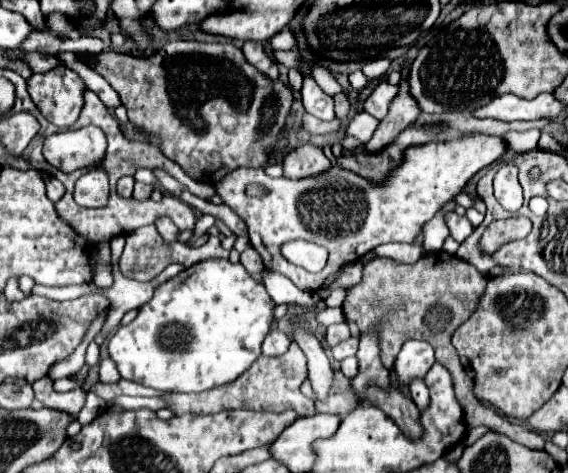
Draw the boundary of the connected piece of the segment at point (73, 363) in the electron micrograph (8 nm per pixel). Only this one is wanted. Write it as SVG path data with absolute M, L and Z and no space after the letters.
M101 314L97 320L93 320L91 330L89 330L87 336L83 338L81 346L79 346L67 360L61 360L59 364L53 364L53 368L49 370L49 378L51 378L51 380L57 380L57 378L71 378L71 376L75 376L75 374L83 368L83 364L85 364L85 350L87 350L89 342L95 338L95 334L101 330L103 322L105 322L105 314Z

